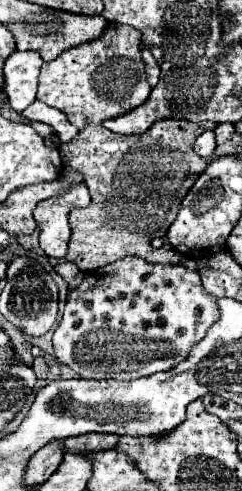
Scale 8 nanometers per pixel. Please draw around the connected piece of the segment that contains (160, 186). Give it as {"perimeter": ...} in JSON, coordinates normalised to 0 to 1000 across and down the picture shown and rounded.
{"perimeter":[[[698,240],[698,244],[649,244],[599,273],[508,277],[508,273],[467,273],[434,257],[360,257],[302,285],[252,289],[244,314],[260,338],[277,346],[335,350],[376,391],[376,415],[360,424],[318,424],[285,432],[285,456],[302,477],[285,489],[277,530],[318,538],[318,546],[351,554],[401,550],[508,521],[583,521],[616,534],[657,534],[657,538],[707,538],[707,534],[740,538],[748,521],[698,517],[690,509],[640,509],[624,501],[624,489],[674,485],[690,477],[690,464],[731,440],[748,403],[781,391],[814,358],[872,330],[822,322],[798,310],[798,289],[831,269],[839,269],[839,253]]]}

